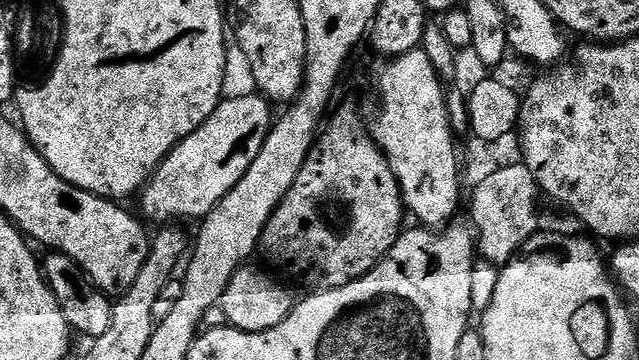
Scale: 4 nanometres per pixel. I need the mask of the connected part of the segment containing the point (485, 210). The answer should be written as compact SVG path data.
M519 162L511 165L511 167L499 169L492 176L488 176L484 182L472 188L470 195L471 219L469 221L474 231L478 254L482 260L486 260L497 267L503 267L506 262L512 260L518 254L524 241L540 230L541 225L539 225L539 219L535 215L539 190L534 175L524 165L524 162Z

